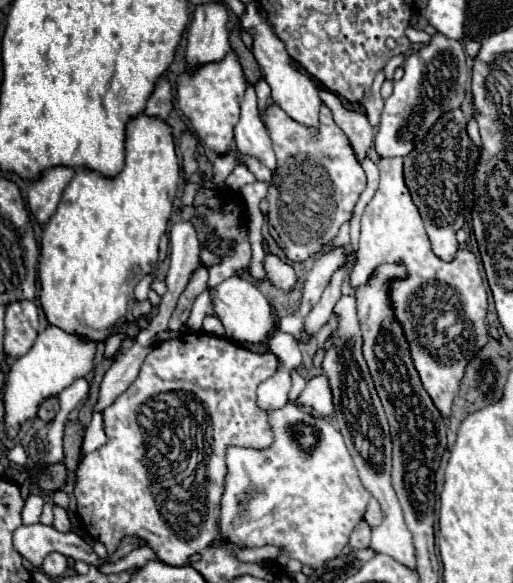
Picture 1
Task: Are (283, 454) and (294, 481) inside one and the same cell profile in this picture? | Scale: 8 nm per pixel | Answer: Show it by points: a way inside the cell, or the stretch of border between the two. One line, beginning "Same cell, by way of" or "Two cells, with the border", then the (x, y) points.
Same cell, by way of (292, 467)

